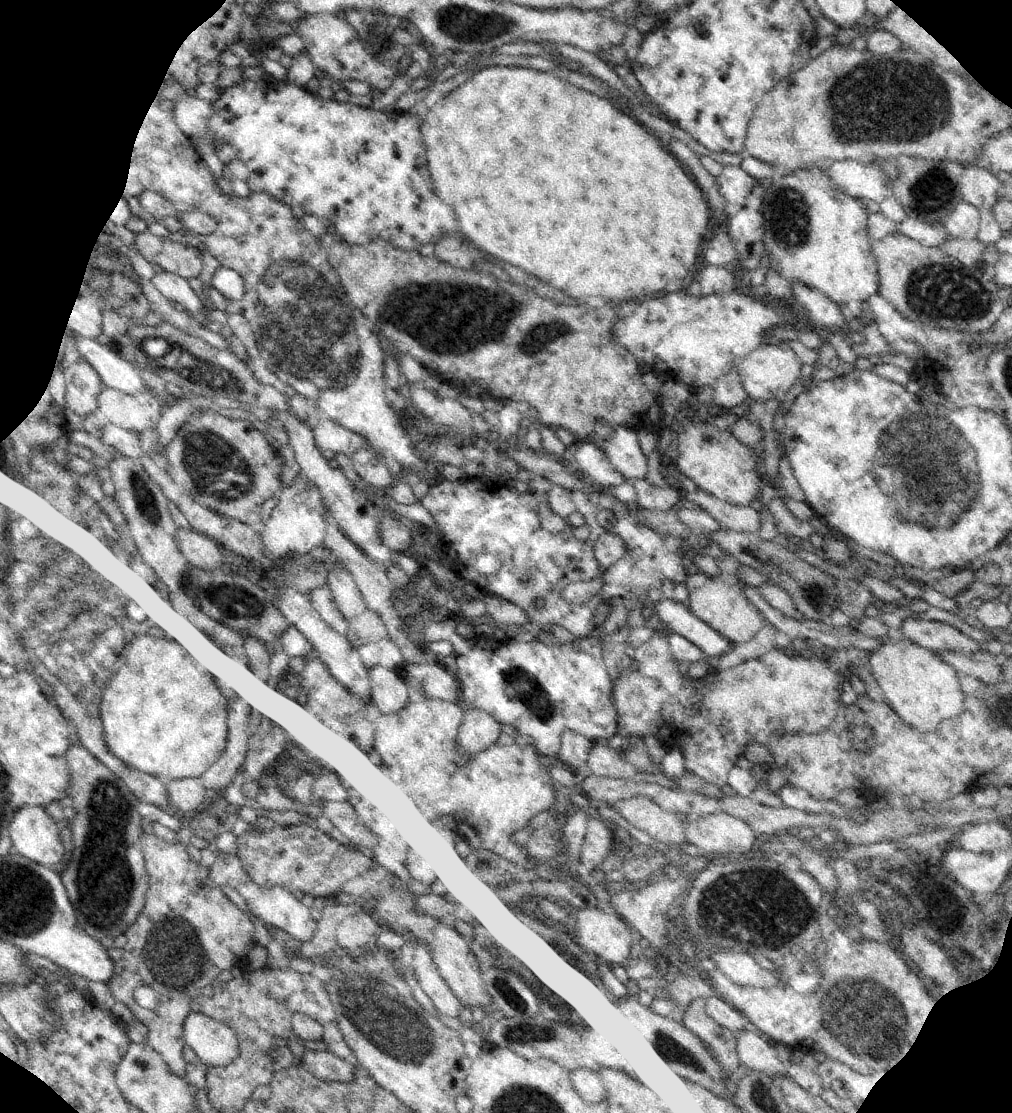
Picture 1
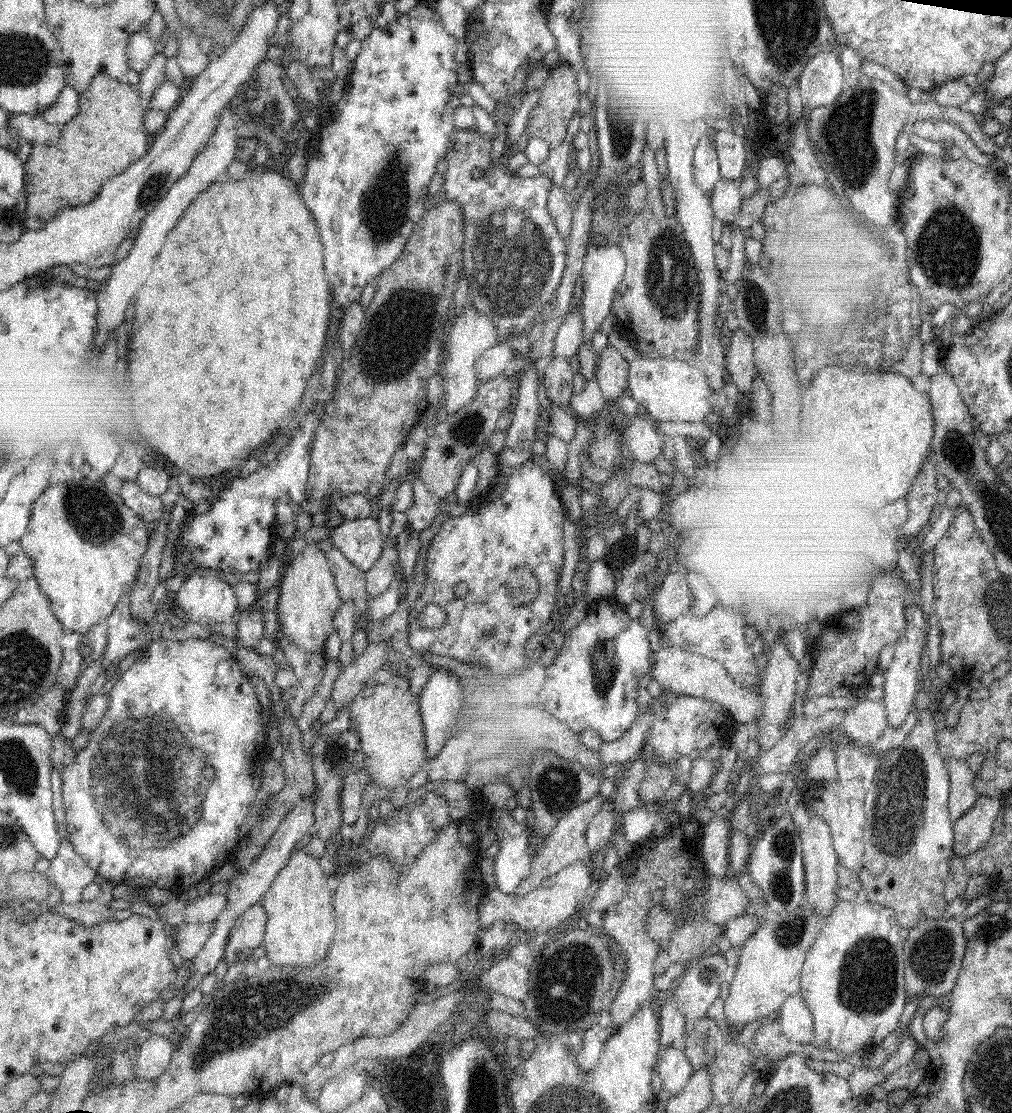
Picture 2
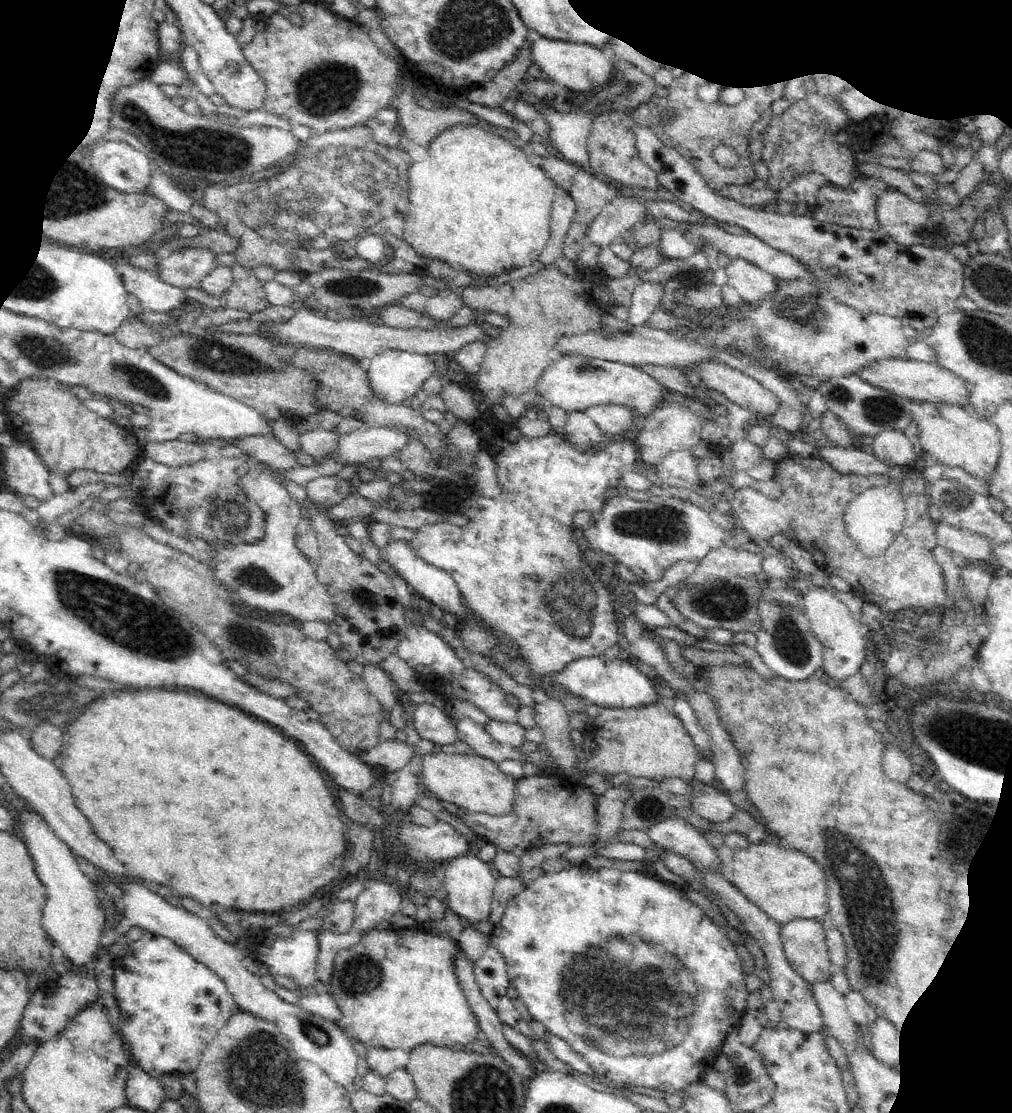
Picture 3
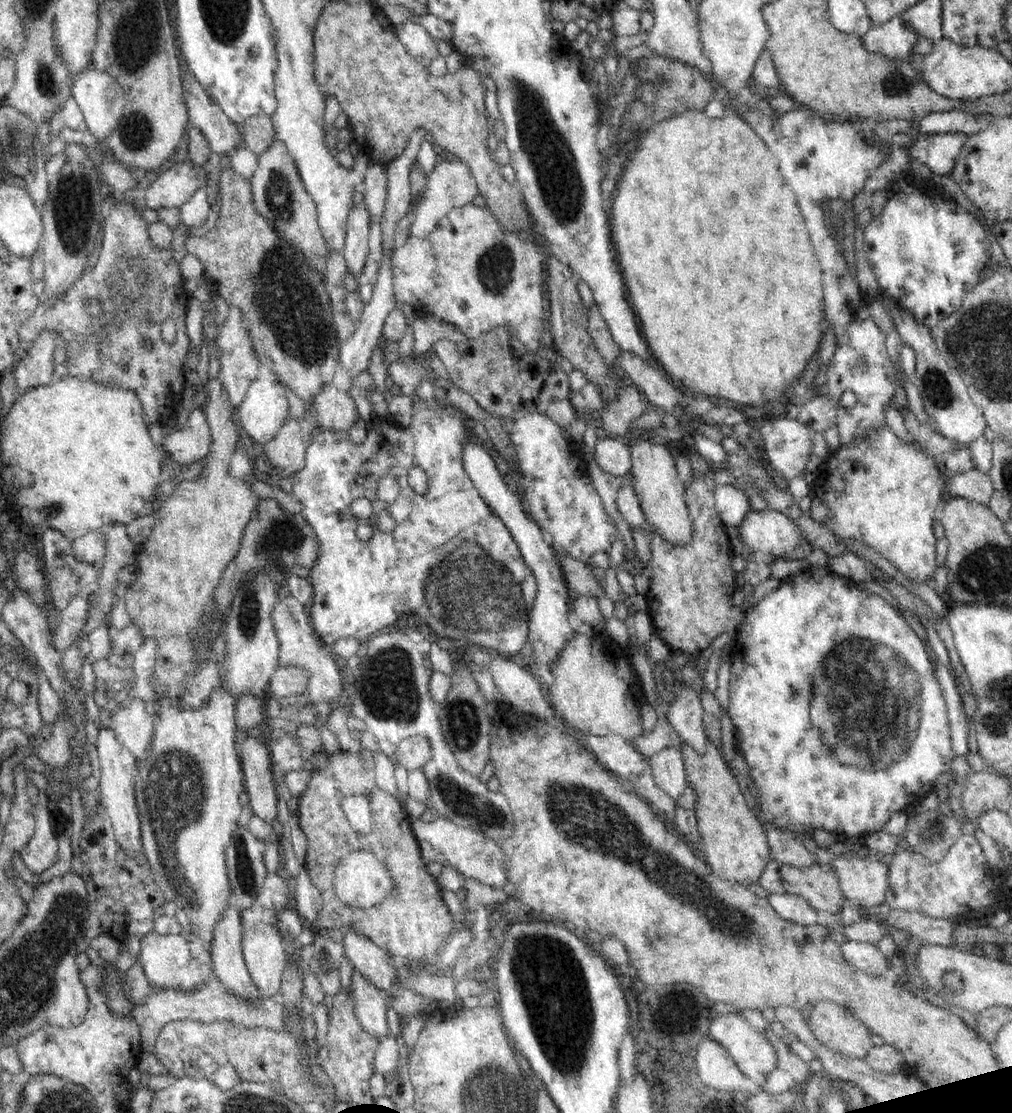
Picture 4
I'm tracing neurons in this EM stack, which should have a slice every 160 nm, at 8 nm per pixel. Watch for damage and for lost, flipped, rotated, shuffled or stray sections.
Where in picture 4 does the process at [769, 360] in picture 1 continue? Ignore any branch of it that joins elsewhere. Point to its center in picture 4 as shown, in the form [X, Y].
[771, 530]

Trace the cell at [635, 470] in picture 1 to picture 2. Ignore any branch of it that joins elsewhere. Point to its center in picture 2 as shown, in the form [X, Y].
[360, 540]

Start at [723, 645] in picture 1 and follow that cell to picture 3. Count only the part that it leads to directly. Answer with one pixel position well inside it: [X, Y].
[605, 682]

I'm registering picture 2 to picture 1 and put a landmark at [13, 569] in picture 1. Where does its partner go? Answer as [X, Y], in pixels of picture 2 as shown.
[865, 230]

